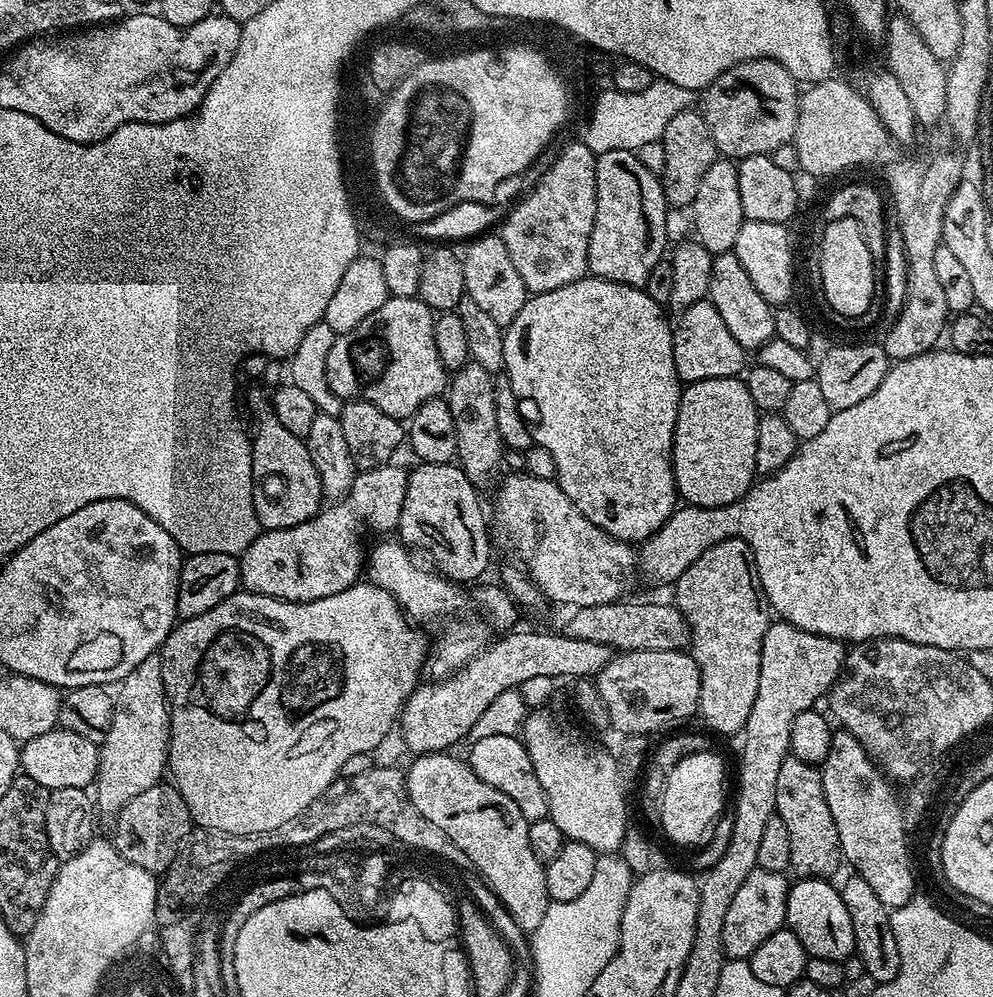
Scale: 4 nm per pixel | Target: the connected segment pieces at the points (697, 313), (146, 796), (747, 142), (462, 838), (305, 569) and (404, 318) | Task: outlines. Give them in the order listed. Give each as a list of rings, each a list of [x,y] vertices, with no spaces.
[[[705,298],[694,306],[679,313],[672,333],[674,346],[674,366],[676,373],[685,385],[693,384],[706,378],[726,378],[740,376],[745,371],[744,356],[746,350],[734,342],[730,330],[726,330],[726,322],[722,322],[722,314]]]
[[[161,782],[150,786],[150,790],[142,790],[138,798],[130,798],[130,802],[115,813],[114,820],[116,825],[112,828],[110,840],[116,845],[118,854],[122,854],[126,862],[153,874],[167,872],[184,837],[193,827],[190,810],[172,782]]]
[[[758,58],[736,64],[703,89],[702,111],[717,153],[733,162],[748,156],[767,156],[783,144],[793,143],[800,113],[798,81],[773,60]]]
[[[420,754],[407,765],[406,783],[410,802],[418,810],[418,814],[426,818],[426,822],[434,822],[434,826],[438,826],[438,830],[442,830],[442,834],[446,834],[446,838],[450,838],[450,842],[454,842],[454,846],[458,846],[458,850],[462,850],[462,854],[470,858],[472,868],[501,900],[502,906],[514,918],[521,933],[531,934],[536,931],[538,922],[542,922],[550,901],[546,890],[545,861],[539,860],[534,850],[530,850],[530,822],[522,814],[522,810],[518,810],[518,802],[514,802],[514,798],[502,794],[502,790],[494,790],[490,782],[482,782],[482,778],[474,774],[467,762],[452,755],[456,754]]]
[[[389,462],[377,468],[365,468],[357,471],[352,480],[352,489],[333,508],[325,507],[319,514],[311,516],[306,522],[289,528],[270,528],[261,531],[259,536],[250,542],[250,546],[240,553],[240,583],[243,591],[278,598],[286,602],[314,602],[318,598],[330,598],[351,584],[357,583],[365,571],[366,556],[360,553],[360,531],[364,524],[380,534],[397,527],[402,514],[402,502],[406,498],[409,469],[399,468],[396,462]]]
[[[389,295],[388,300],[358,326],[348,333],[337,335],[326,358],[326,380],[340,400],[365,400],[378,406],[382,414],[390,414],[401,422],[407,421],[418,406],[422,406],[422,402],[437,399],[450,380],[449,373],[442,366],[442,358],[438,358],[438,346],[434,346],[433,309],[416,296]]]

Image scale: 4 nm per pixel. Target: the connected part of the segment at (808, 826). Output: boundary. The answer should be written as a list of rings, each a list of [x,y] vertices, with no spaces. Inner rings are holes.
[[[789,754],[778,770],[778,790],[776,791],[776,815],[786,822],[790,834],[790,868],[800,878],[819,876],[832,878],[842,865],[838,826],[834,826],[834,814],[826,806],[826,794],[822,786],[820,768],[802,762]]]

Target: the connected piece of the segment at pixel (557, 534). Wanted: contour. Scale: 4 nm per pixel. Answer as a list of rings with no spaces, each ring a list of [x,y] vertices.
[[[524,472],[506,476],[499,481],[500,489],[496,492],[496,524],[521,560],[517,561],[526,569],[529,578],[542,589],[545,597],[551,603],[553,600],[556,604],[572,604],[576,608],[617,603],[623,597],[620,595],[627,590],[632,575],[637,575],[637,549],[631,543],[613,540],[601,528],[594,526],[594,522],[585,518],[574,506],[574,502],[566,498],[555,479],[539,480]]]

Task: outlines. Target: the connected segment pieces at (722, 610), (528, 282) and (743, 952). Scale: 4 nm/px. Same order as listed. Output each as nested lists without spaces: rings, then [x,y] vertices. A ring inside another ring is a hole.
[[[730,538],[729,540],[718,542],[714,546],[710,546],[710,550],[703,552],[701,556],[676,579],[674,591],[676,591],[676,600],[674,599],[675,607],[680,609],[680,612],[686,618],[688,628],[692,631],[690,655],[696,659],[696,665],[700,667],[699,719],[704,719],[705,722],[713,728],[713,730],[711,729],[713,733],[721,732],[724,736],[732,736],[735,732],[736,735],[743,733],[744,727],[746,726],[746,718],[750,714],[750,706],[754,706],[754,694],[758,690],[758,670],[760,669],[760,655],[762,654],[762,638],[766,634],[770,623],[770,609],[768,601],[764,598],[764,591],[758,578],[758,566],[754,562],[754,550],[750,550],[750,546],[745,540],[739,540],[738,538]]]
[[[576,142],[566,150],[564,148],[550,166],[549,172],[531,189],[532,193],[526,198],[524,196],[502,220],[504,229],[500,228],[498,235],[506,242],[506,250],[510,250],[514,270],[518,270],[518,278],[522,278],[529,293],[558,290],[576,280],[585,279],[588,272],[590,234],[594,230],[596,217],[596,157],[597,153],[582,142]]]
[[[755,868],[742,882],[738,894],[730,901],[730,910],[726,922],[722,925],[722,946],[724,954],[730,960],[748,960],[770,934],[774,934],[786,924],[786,902],[790,887],[789,877],[782,872],[771,872]]]

